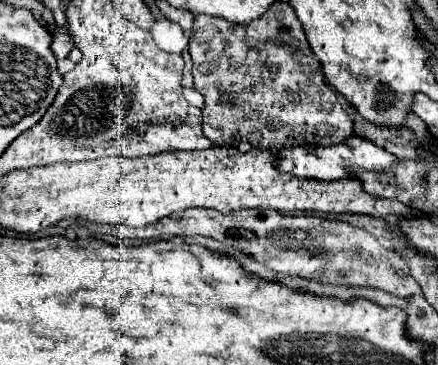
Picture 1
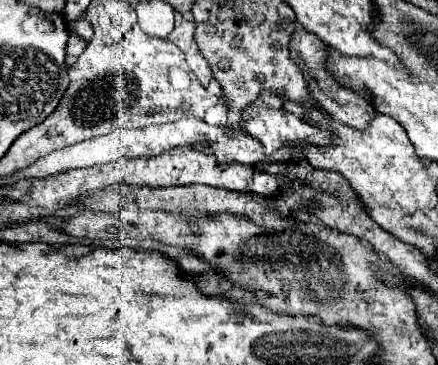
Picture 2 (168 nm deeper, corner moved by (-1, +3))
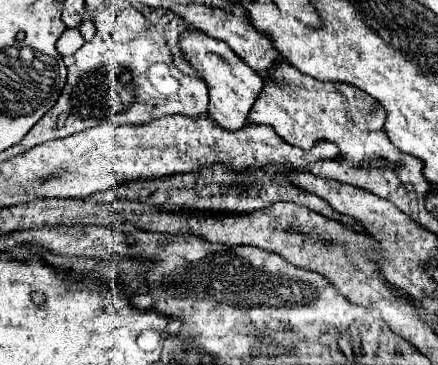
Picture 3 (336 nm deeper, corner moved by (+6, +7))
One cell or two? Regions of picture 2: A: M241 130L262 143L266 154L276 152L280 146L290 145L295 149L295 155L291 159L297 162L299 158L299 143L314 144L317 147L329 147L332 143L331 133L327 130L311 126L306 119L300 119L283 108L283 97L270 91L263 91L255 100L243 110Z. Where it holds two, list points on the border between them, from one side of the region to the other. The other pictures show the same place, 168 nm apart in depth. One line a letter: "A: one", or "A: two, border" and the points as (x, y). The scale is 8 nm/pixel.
A: one

